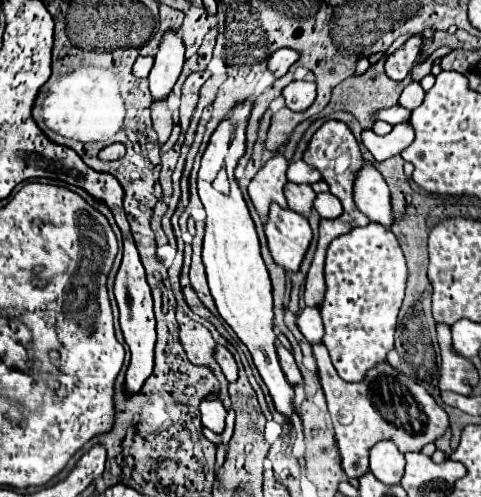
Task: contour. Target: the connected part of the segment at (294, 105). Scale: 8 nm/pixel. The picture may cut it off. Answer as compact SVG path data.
M295 80L283 88L283 98L291 110L301 112L301 110L309 108L309 104L313 104L313 100L315 100L315 82Z

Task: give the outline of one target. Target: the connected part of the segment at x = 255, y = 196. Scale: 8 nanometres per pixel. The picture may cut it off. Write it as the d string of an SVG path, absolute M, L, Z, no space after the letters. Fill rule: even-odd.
M277 154L255 174L255 178L249 184L249 196L261 220L267 220L269 206L273 202L277 202L281 208L287 208L287 202L283 196L283 186L287 184L287 178L285 178L287 166L289 162L283 158L283 154Z

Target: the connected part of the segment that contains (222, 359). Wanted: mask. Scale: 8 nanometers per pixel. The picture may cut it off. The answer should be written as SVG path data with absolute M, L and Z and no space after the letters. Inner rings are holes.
M219 346L217 352L215 352L215 358L217 358L217 362L219 362L225 378L229 382L235 382L237 380L237 362L235 362L233 354L225 346Z

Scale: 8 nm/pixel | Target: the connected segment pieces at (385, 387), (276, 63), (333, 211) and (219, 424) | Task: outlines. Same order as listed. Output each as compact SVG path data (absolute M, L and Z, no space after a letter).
M315 344L313 354L323 392L327 396L327 406L341 452L341 466L349 478L359 480L369 472L369 450L381 440L391 440L401 454L407 454L419 452L425 444L435 442L449 430L449 416L431 398L431 394L407 376L399 374L387 362L371 368L369 376L365 376L361 384L349 384L335 372L323 344Z
M279 48L279 50L275 50L271 54L271 58L267 62L267 68L273 72L275 78L281 78L291 68L291 64L297 58L299 58L299 54L295 50L291 50L291 48Z
M329 191L317 194L313 207L321 218L335 218L337 214L341 214L341 206L337 206L337 198Z
M203 400L201 406L199 406L199 410L201 410L203 424L211 432L221 434L225 430L225 416L227 416L227 412L225 412L221 400Z

